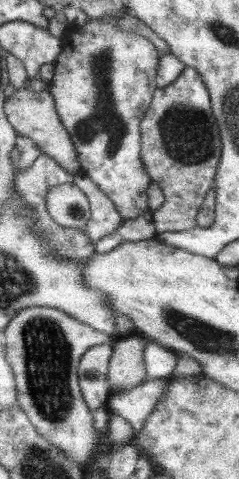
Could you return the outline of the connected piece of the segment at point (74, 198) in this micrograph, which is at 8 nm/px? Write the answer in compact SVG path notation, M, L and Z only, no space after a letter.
M74 183L50 187L45 198L45 209L61 227L85 229L90 218L90 205L85 193Z

